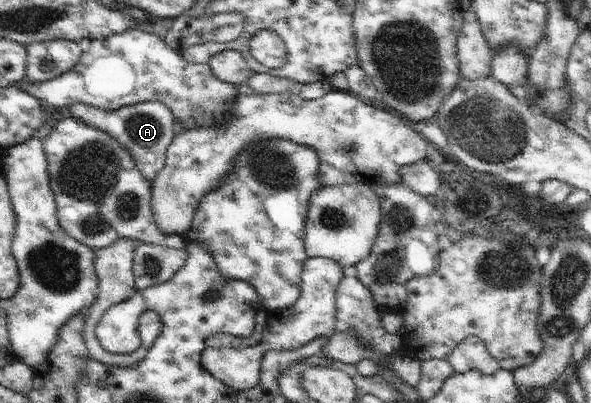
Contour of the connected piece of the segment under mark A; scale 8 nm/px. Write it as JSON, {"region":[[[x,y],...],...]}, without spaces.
{"region":[[[144,101],[113,111],[89,104],[76,103],[66,109],[66,114],[113,136],[120,146],[130,153],[143,177],[150,183],[164,168],[167,148],[172,144],[178,129],[175,114],[160,101]]]}

